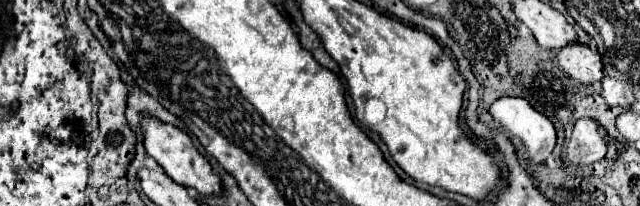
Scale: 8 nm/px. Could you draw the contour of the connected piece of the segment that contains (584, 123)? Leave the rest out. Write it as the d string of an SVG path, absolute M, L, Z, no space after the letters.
M580 118L574 124L566 154L572 164L586 166L602 160L606 156L606 134L602 132L600 122L594 118Z

